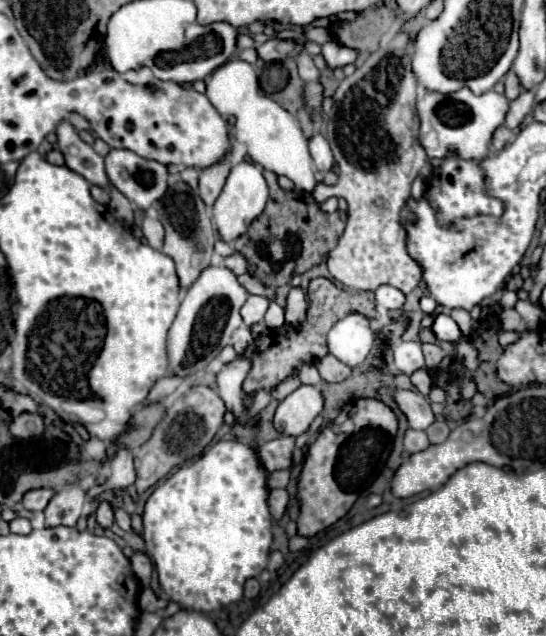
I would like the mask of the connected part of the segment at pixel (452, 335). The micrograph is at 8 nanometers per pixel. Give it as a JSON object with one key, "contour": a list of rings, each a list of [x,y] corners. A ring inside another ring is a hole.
{"contour":[[[438,313],[438,315],[434,317],[432,331],[434,331],[434,335],[436,335],[438,339],[442,339],[442,341],[456,343],[456,341],[462,339],[462,333],[460,333],[456,321],[454,321],[450,315],[446,315],[446,313]]]}

